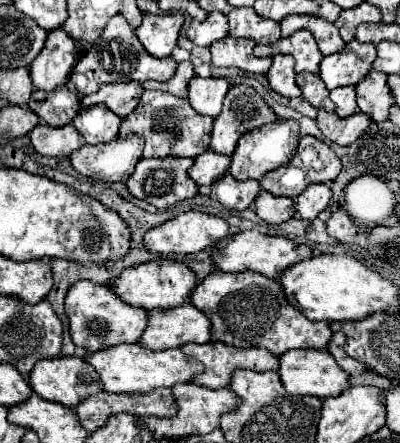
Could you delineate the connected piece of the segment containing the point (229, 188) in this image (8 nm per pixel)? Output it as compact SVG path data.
M225 173L219 181L211 185L211 199L219 201L223 207L231 211L247 209L255 201L257 193L259 193L259 181L255 179L239 181L229 173Z

